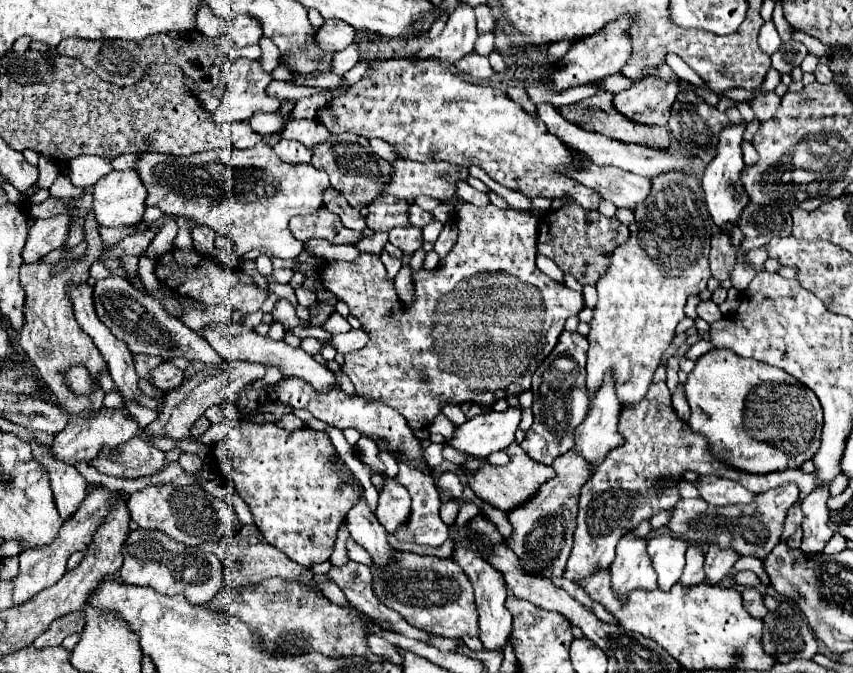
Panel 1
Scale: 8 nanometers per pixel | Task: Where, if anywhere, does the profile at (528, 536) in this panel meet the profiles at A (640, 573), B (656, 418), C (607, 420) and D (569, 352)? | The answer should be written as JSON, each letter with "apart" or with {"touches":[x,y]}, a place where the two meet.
{"A":"apart","B":{"touches":[575,526]},"C":{"touches":[581,457]},"D":{"touches":[560,455]}}

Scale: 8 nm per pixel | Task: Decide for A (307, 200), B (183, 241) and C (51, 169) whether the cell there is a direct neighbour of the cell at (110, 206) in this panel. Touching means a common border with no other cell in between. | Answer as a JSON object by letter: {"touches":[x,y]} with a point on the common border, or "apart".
{"A":{"touches":[143,185]},"B":"apart","C":"apart"}

